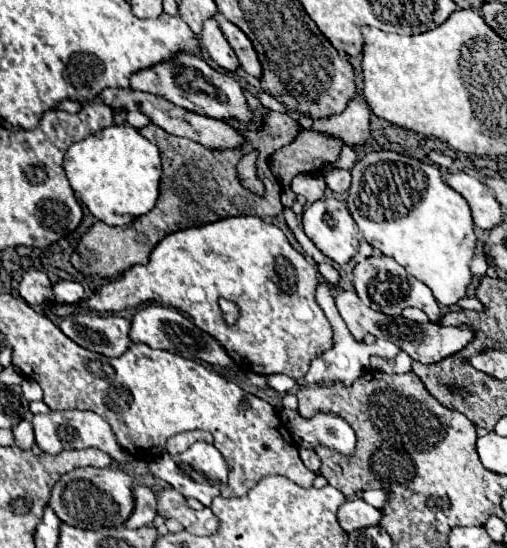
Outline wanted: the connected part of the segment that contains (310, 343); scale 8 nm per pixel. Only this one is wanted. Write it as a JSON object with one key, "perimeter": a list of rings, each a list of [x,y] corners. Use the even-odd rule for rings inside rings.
{"perimeter":[[[235,216],[217,220],[213,224],[205,224],[199,228],[177,230],[167,234],[151,252],[149,262],[145,266],[133,266],[123,272],[119,280],[107,282],[93,290],[87,300],[79,304],[45,304],[57,316],[69,316],[77,308],[79,310],[95,310],[95,312],[119,312],[127,308],[137,308],[143,302],[157,302],[163,306],[173,306],[193,318],[197,328],[205,330],[213,338],[221,342],[221,346],[229,352],[241,370],[255,374],[287,374],[291,378],[301,378],[307,374],[313,358],[321,356],[325,350],[333,346],[333,330],[323,310],[315,302],[317,288],[317,270],[289,244],[285,234],[271,222],[263,222],[257,216]],[[219,298],[227,298],[235,302],[241,310],[237,324],[227,326],[221,318],[221,310],[217,306]]]}

